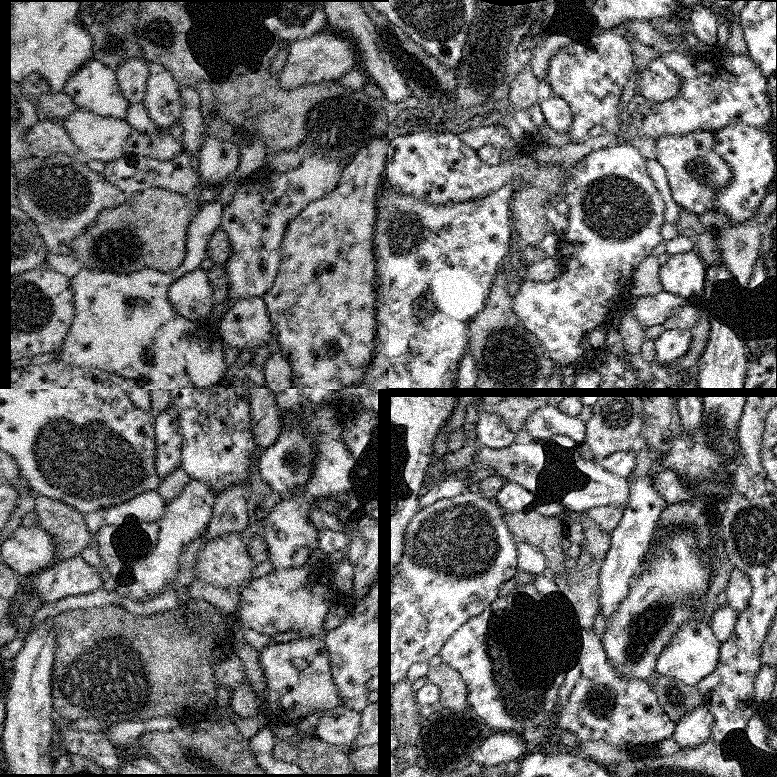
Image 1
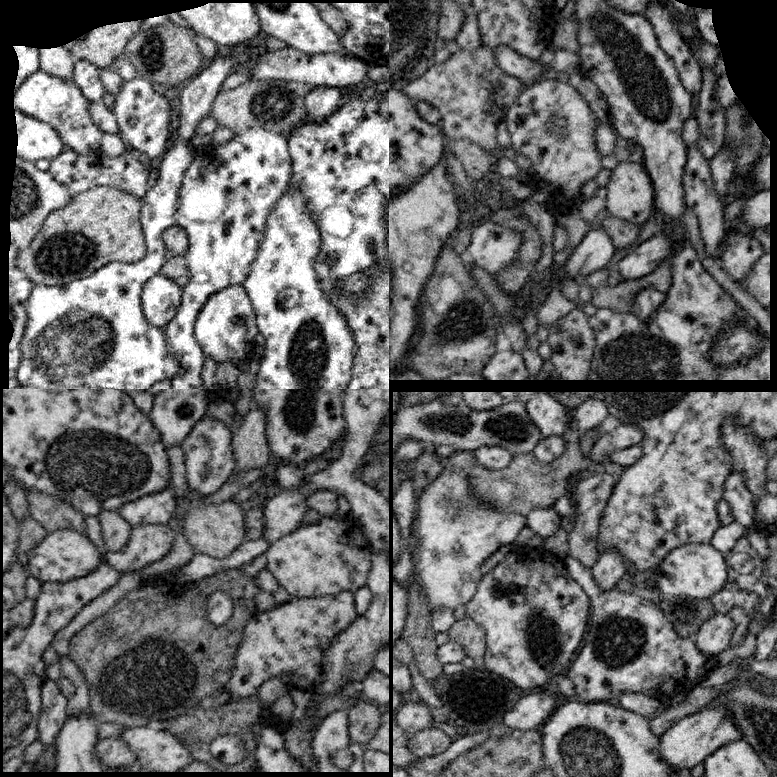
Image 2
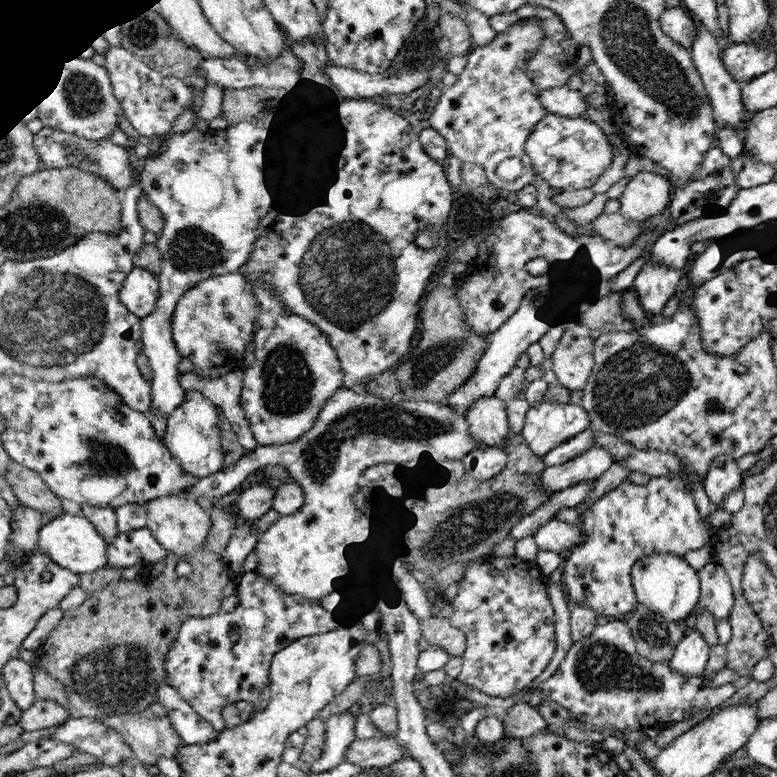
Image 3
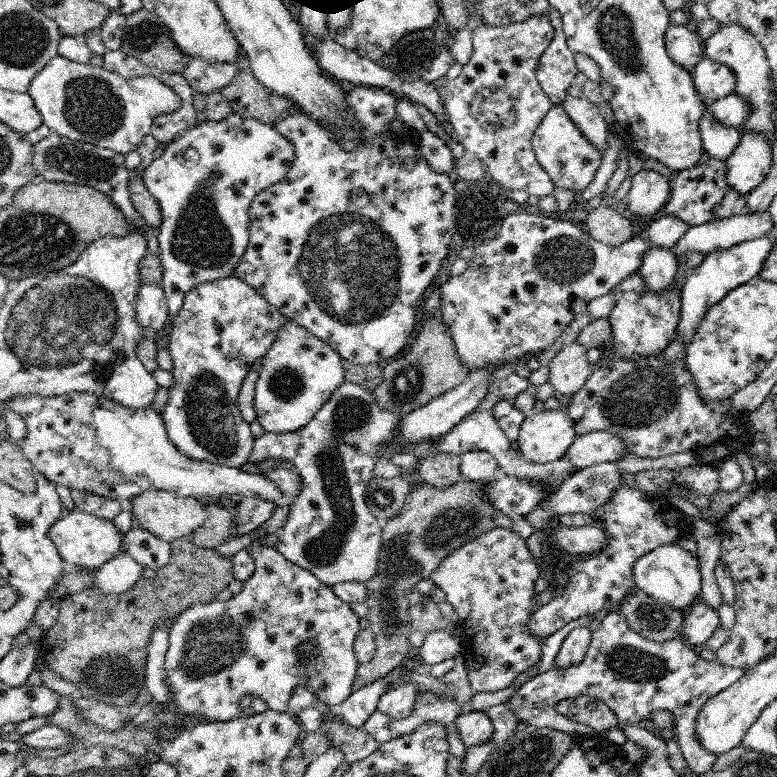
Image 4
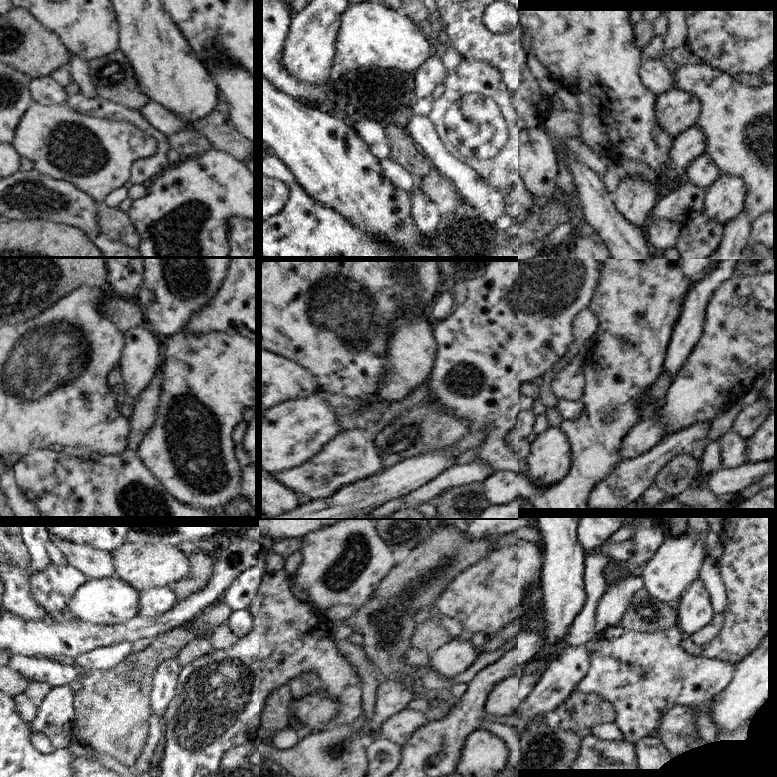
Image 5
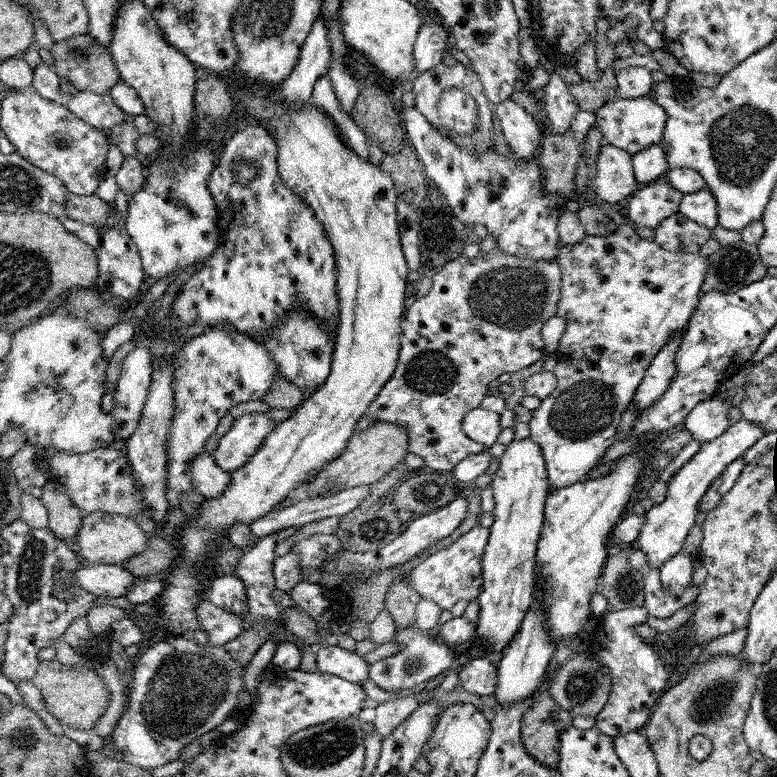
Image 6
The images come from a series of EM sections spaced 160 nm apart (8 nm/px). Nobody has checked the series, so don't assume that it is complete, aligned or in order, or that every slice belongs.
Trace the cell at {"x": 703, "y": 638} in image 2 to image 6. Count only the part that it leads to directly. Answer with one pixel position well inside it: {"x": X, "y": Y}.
{"x": 677, "y": 575}

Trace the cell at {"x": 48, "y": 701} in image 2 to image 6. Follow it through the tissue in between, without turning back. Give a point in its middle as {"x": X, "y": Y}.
{"x": 33, "y": 555}

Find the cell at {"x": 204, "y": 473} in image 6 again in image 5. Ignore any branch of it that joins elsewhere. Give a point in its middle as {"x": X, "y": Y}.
{"x": 275, "y": 499}

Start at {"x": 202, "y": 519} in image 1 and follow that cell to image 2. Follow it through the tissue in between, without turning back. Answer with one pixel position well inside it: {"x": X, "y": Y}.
{"x": 209, "y": 455}

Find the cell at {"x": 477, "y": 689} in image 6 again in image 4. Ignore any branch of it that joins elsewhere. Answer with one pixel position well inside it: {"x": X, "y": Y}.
{"x": 491, "y": 582}

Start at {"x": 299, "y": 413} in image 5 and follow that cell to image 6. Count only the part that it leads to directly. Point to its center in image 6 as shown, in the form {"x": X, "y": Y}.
{"x": 250, "y": 433}

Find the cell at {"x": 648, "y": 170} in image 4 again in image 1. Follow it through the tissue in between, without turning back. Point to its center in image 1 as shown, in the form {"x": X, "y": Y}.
{"x": 683, "y": 276}

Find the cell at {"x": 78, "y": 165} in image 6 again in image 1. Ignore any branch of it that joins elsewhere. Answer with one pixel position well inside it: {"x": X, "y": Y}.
{"x": 95, "y": 89}

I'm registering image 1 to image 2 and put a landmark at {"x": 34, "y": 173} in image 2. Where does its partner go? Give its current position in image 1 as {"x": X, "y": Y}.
{"x": 82, "y": 173}

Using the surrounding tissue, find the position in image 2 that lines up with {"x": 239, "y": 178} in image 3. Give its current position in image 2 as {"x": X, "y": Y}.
{"x": 246, "y": 182}

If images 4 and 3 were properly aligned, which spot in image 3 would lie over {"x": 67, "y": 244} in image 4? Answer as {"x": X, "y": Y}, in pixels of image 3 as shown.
{"x": 55, "y": 237}

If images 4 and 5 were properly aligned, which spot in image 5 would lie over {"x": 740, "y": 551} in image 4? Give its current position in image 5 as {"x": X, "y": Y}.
{"x": 737, "y": 547}

